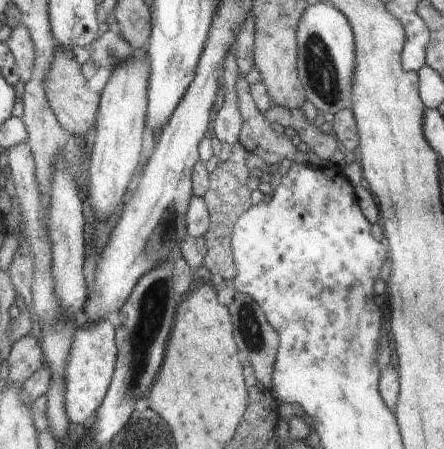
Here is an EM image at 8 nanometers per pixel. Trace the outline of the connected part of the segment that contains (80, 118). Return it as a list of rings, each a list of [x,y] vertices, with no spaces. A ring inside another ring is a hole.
[[[58,43],[53,47],[53,59],[45,73],[43,89],[45,97],[58,117],[58,122],[72,136],[84,135],[96,125],[97,112],[100,107],[100,94],[93,90],[89,81],[81,74],[81,66],[77,63],[72,49],[61,49]]]

